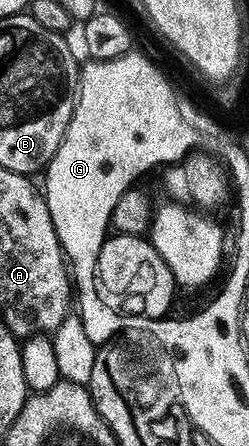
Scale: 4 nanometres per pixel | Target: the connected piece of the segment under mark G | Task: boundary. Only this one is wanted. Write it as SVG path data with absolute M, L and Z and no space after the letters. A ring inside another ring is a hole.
M130 53L114 59L94 59L86 64L79 71L77 104L67 125L67 133L44 172L43 194L51 213L51 225L55 225L66 260L70 263L77 259L77 267L89 275L89 267L96 267L100 247L110 234L112 210L120 195L138 182L136 179L141 171L180 163L194 149L189 145L189 127L181 123L177 107L173 107L173 96L177 94L174 85L161 76L160 69L149 63L147 56Z

